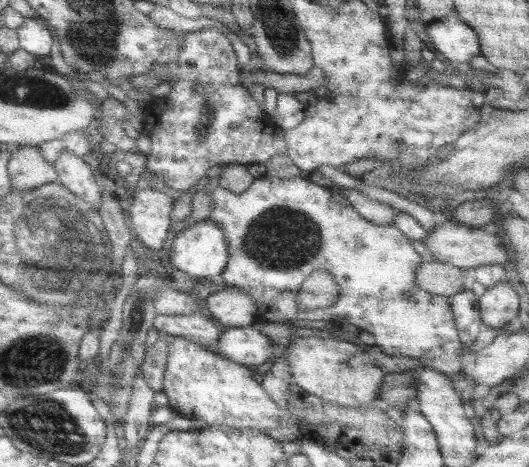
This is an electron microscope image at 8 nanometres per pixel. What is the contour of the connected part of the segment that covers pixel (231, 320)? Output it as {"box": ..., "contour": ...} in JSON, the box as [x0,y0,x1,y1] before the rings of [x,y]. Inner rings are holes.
{"box":[204,287,260,327],"contour":[[[235,287],[224,288],[222,291],[210,294],[204,305],[210,317],[216,320],[220,327],[248,327],[252,326],[254,319],[260,319],[256,317],[260,313],[250,295]]]}

